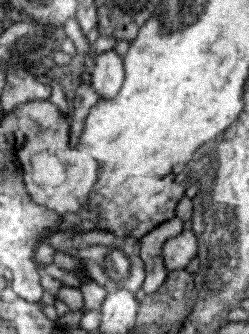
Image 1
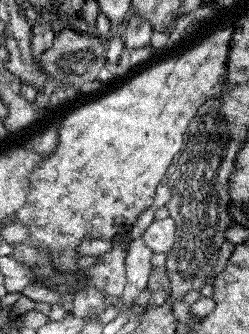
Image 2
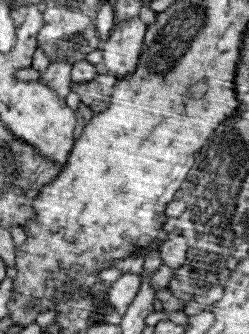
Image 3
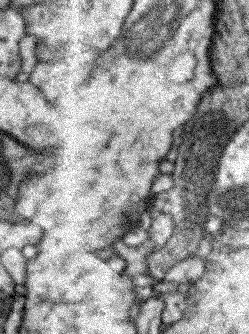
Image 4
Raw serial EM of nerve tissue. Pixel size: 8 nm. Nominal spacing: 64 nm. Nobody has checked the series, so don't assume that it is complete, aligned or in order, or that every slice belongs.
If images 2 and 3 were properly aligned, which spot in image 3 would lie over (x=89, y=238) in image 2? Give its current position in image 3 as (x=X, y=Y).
(x=99, y=254)

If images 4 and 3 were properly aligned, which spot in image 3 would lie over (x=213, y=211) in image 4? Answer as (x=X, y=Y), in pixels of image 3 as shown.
(x=229, y=233)

